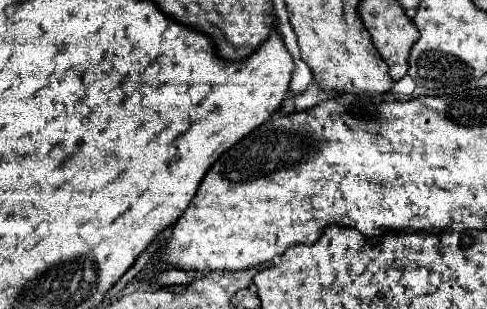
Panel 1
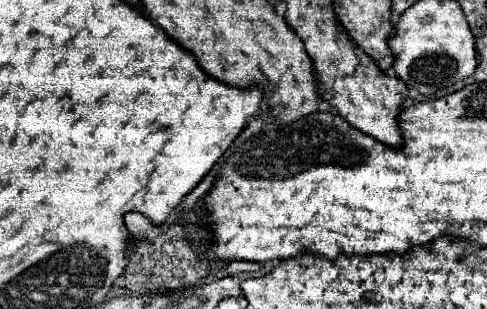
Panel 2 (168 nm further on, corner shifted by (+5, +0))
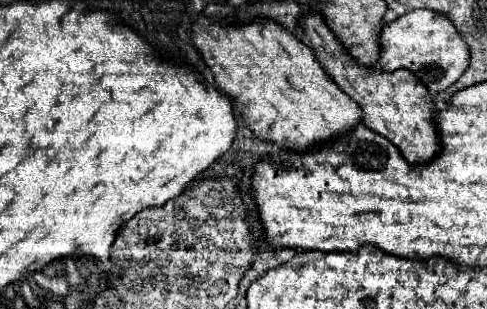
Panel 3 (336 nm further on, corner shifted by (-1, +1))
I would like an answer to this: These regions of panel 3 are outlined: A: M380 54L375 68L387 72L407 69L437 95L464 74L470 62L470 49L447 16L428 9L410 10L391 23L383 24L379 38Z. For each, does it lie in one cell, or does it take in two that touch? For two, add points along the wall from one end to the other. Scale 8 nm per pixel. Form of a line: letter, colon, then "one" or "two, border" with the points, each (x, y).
A: one

